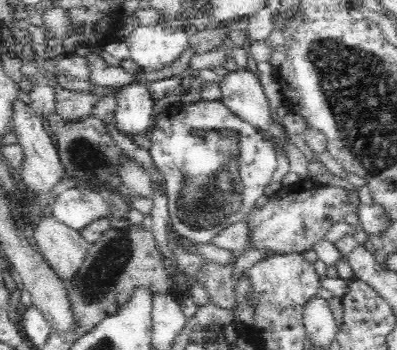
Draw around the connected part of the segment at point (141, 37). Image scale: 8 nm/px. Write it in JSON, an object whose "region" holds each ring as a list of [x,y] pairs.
{"region":[[[166,23],[155,26],[137,26],[126,33],[129,59],[141,70],[159,71],[173,63],[188,49],[188,37],[184,28]]]}

